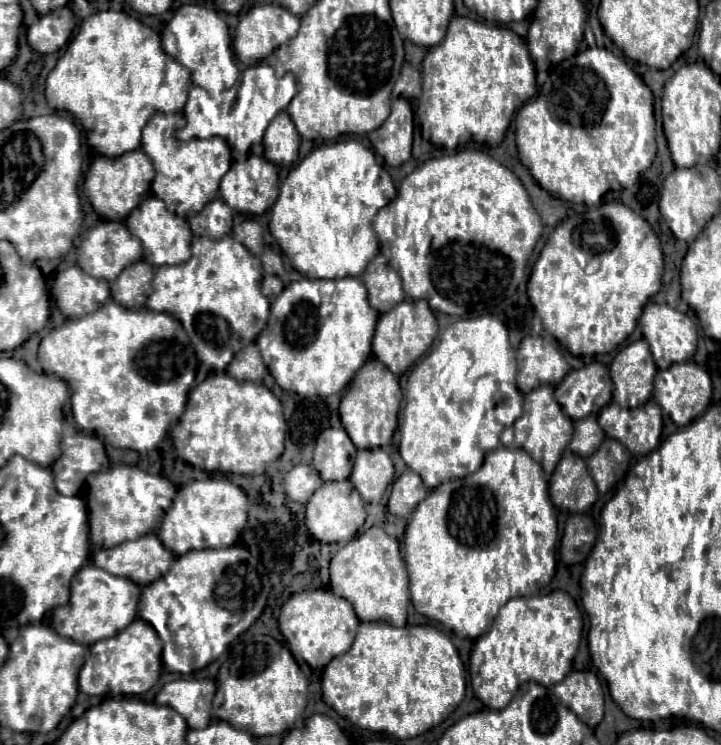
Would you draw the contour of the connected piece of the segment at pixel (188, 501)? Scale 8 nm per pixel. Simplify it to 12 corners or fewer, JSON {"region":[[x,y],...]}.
{"region":[[227,478],[183,486],[159,528],[175,554],[231,546],[247,494]]}

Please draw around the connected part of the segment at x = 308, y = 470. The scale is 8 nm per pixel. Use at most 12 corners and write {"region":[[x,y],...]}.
{"region":[[297,464],[283,478],[287,496],[307,504],[323,484],[309,464]]}

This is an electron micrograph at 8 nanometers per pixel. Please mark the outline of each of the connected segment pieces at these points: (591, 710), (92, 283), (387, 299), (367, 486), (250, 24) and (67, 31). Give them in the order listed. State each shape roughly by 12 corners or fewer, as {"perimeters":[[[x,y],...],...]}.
{"perimeters":[[[571,672],[553,694],[589,728],[603,720],[593,672]],[[79,266],[57,272],[57,308],[67,318],[109,300],[107,280]],[[383,254],[369,262],[361,280],[369,304],[389,312],[405,298],[401,278]],[[359,450],[351,482],[379,504],[395,468],[381,450]],[[255,4],[239,22],[233,52],[259,64],[293,38],[299,18]],[[59,8],[29,26],[27,42],[55,54],[69,42],[73,12]]]}

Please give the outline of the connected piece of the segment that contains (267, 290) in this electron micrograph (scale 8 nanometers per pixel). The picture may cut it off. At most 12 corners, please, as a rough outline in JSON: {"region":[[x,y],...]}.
{"region":[[277,276],[263,278],[263,294],[277,296],[283,282]]}

